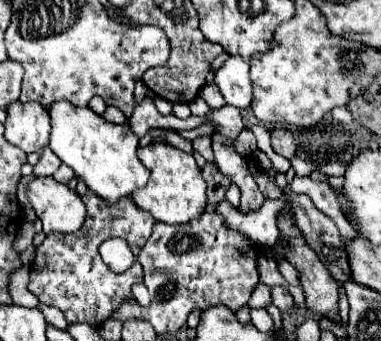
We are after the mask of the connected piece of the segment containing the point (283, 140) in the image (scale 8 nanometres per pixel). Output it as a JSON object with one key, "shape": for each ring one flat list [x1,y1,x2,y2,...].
{"shape":[[283,127,273,129,271,131,271,147,275,153,283,155,285,159,291,159,295,155,295,141,293,141,291,131,287,131]]}

